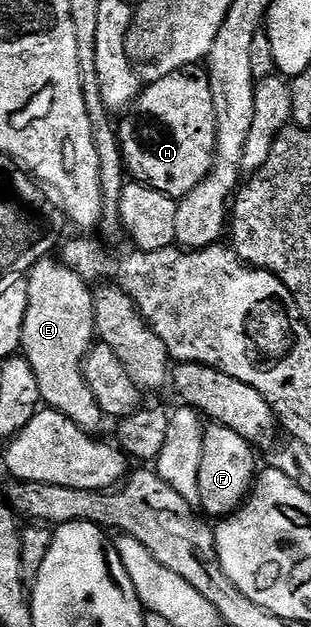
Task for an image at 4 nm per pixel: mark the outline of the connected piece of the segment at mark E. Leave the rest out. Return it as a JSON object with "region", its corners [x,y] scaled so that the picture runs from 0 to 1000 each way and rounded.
{"region":[[[170,410],[132,413],[87,440],[87,506],[74,506],[64,565],[100,582],[125,608],[135,644],[203,659],[280,691],[312,691],[331,673],[305,630],[273,611],[273,571],[305,547],[302,466],[248,432]]]}

